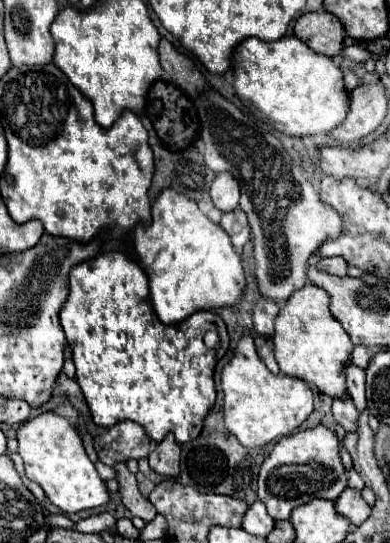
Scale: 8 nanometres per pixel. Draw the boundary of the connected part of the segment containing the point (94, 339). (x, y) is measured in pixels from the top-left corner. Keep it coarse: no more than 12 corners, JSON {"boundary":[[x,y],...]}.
{"boundary":[[104,251],[60,311],[100,427],[188,443],[216,401],[212,311],[162,323]]}

